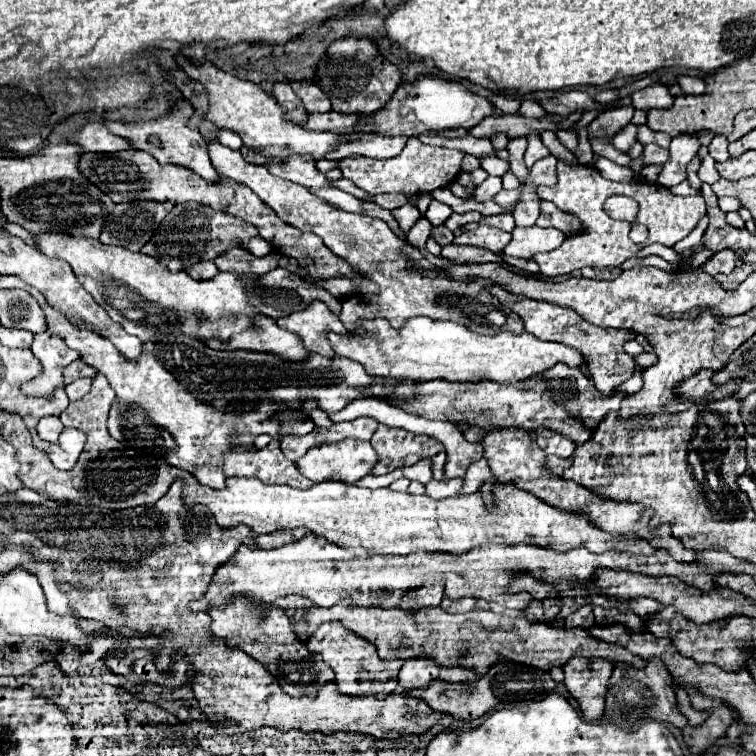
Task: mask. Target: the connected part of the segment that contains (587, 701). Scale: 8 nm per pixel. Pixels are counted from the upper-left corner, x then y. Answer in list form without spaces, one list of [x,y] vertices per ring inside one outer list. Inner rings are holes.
[[[575,658],[567,662],[563,672],[565,686],[577,700],[583,716],[587,720],[599,720],[605,712],[605,694],[613,674],[613,664],[605,660]]]

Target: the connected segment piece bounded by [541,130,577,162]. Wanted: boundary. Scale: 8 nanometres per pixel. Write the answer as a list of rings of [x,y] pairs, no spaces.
[[[551,130],[541,132],[541,140],[543,140],[545,148],[547,148],[557,160],[563,160],[563,162],[577,162],[577,158],[575,158],[575,156],[557,140],[555,132],[551,132]]]

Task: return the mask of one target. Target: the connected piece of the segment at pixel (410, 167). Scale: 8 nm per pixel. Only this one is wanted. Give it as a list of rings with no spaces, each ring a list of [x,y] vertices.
[[[409,138],[403,152],[389,160],[373,160],[365,156],[349,156],[339,162],[343,178],[351,180],[355,186],[369,194],[385,194],[385,192],[401,192],[407,196],[429,194],[435,188],[443,188],[457,178],[461,172],[461,160],[465,152],[451,148],[437,148],[419,142],[417,138]]]

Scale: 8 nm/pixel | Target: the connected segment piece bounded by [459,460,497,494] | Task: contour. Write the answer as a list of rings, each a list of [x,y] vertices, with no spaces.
[[[479,460],[479,462],[473,462],[471,468],[467,468],[467,474],[463,478],[463,488],[459,490],[459,494],[473,494],[479,490],[479,486],[483,482],[493,482],[497,484],[495,476],[491,476],[489,472],[489,466],[487,466],[487,460]]]

